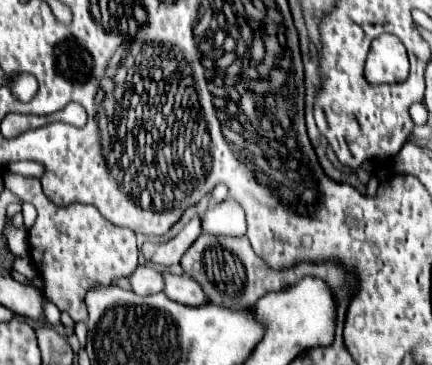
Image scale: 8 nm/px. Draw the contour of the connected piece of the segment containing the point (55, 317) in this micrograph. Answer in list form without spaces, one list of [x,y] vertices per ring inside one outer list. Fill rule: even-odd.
[[[44,296],[43,298],[44,319],[53,325],[58,325],[61,323],[60,315],[61,315],[60,310]]]

